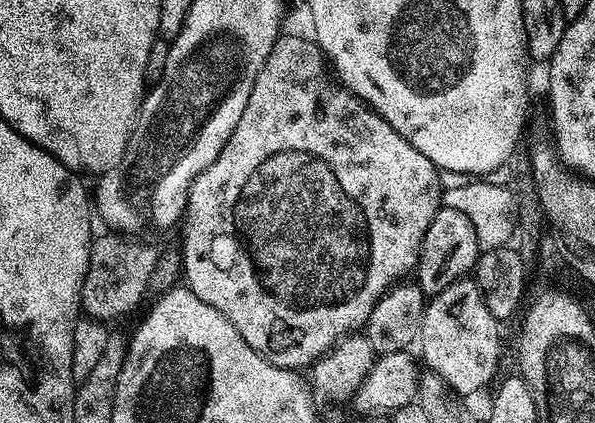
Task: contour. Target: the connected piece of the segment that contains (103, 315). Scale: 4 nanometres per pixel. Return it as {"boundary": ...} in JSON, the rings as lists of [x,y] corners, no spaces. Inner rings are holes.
{"boundary":[[[117,234],[109,236],[98,235],[89,246],[89,261],[87,262],[87,274],[81,291],[81,311],[88,319],[110,322],[117,320],[133,311],[140,302],[145,288],[149,288],[154,275],[155,267],[159,262],[159,255],[149,244],[132,244],[132,239],[122,238]]]}

